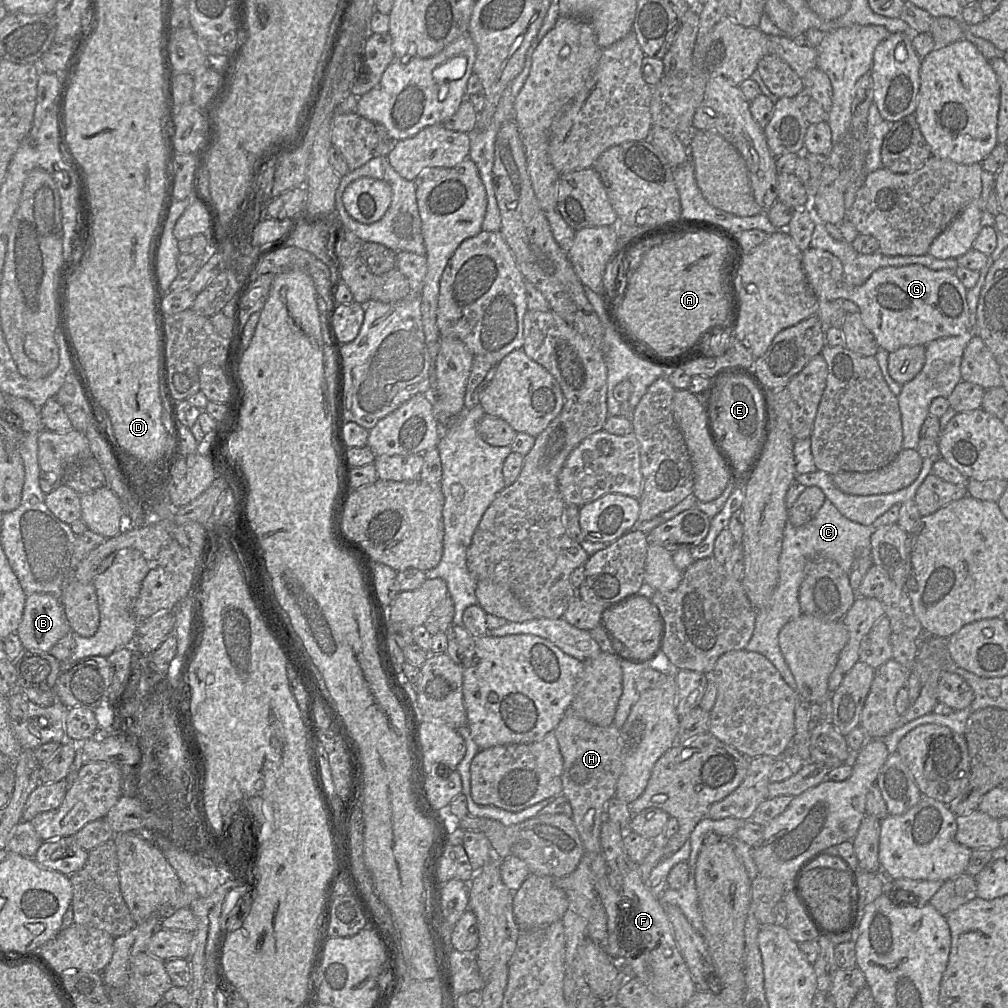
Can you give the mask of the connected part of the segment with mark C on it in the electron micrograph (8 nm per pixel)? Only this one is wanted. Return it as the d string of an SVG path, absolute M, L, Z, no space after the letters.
M827 499L809 522L800 526L787 523L779 559L778 583L770 602L766 606L757 608L754 632L745 650L765 656L791 688L796 690L796 682L780 650L778 635L787 622L802 614L799 590L807 576L809 558L812 555L827 556L837 562L843 570L849 572L855 558L861 554L871 554L870 541L874 531L874 526L862 525L845 517Z

